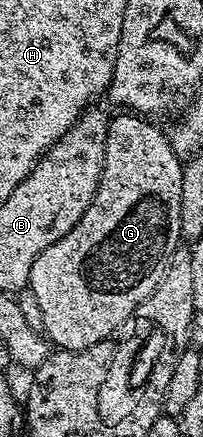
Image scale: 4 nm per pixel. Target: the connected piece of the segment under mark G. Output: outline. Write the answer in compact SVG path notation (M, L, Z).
M138 114L119 115L123 116L112 115L107 121L101 178L81 222L65 238L41 250L33 262L29 290L41 305L42 331L59 350L80 352L112 336L117 326L153 294L181 244L181 158L173 150L168 133L155 125L158 123Z

